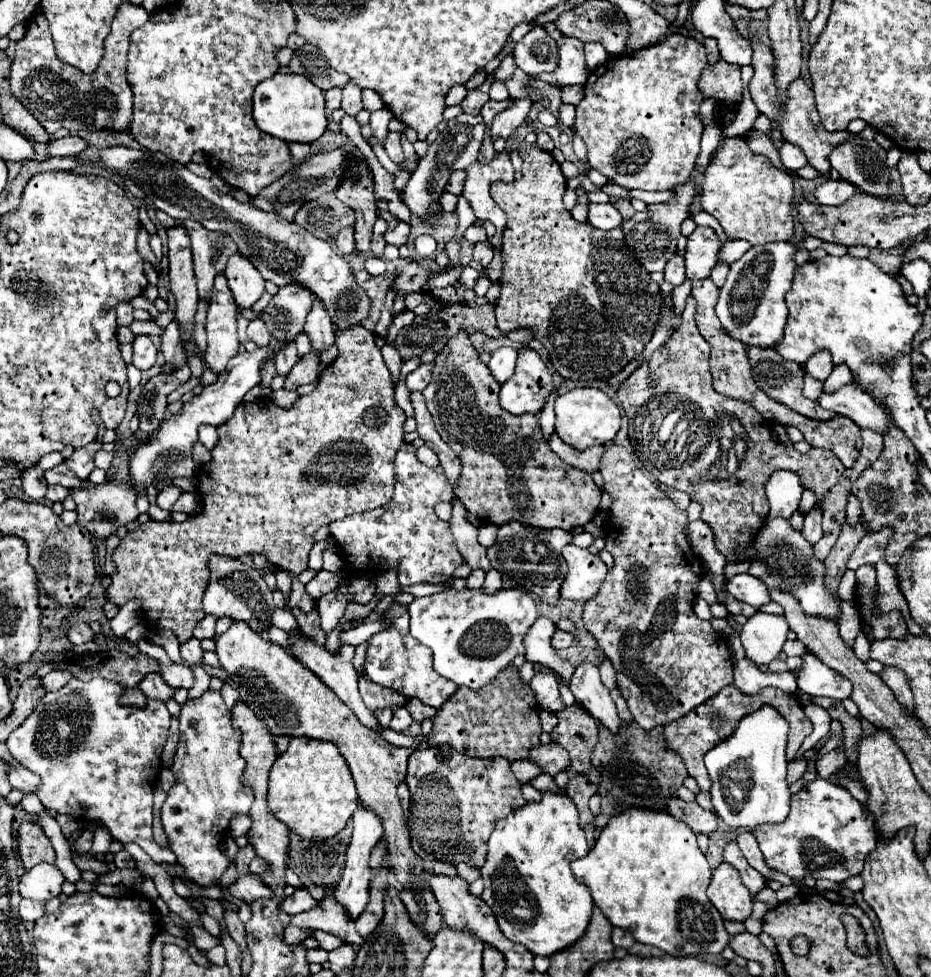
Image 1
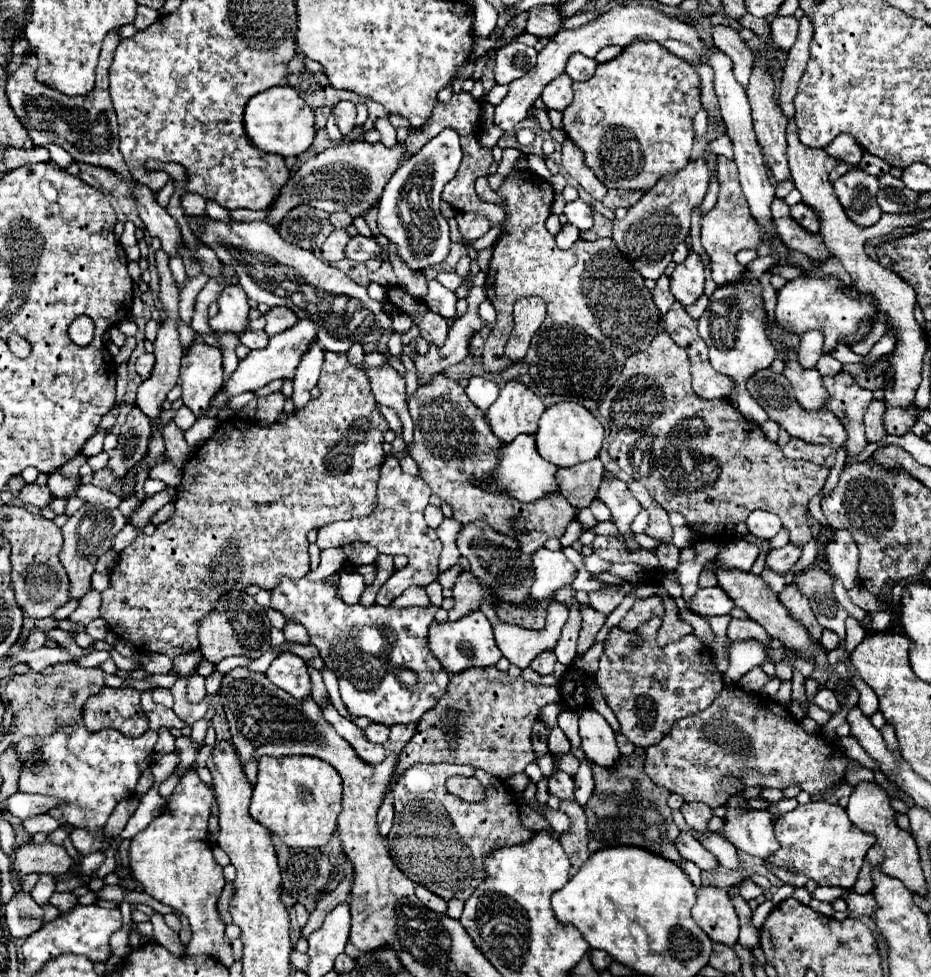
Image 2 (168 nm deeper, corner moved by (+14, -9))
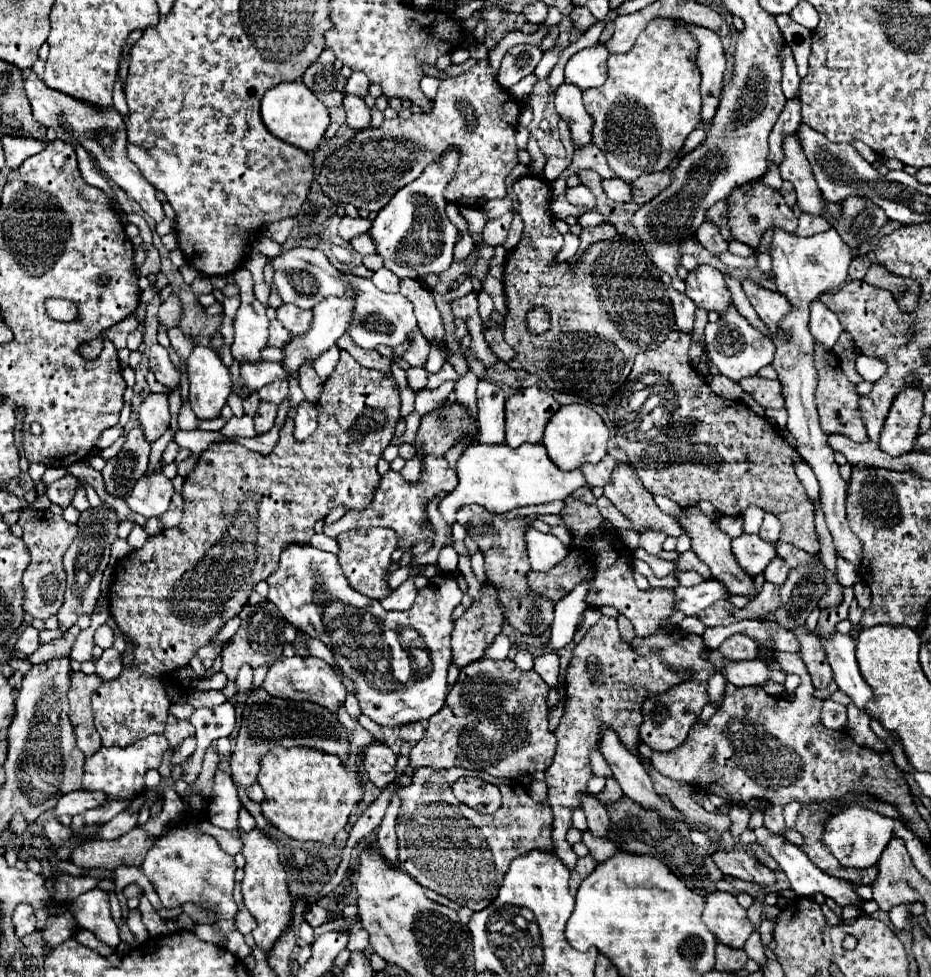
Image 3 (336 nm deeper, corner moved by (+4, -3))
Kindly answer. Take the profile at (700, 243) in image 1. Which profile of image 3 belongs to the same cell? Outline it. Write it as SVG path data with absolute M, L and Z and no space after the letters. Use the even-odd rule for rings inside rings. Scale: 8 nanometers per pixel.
M698 266L694 272L688 274L686 296L690 296L690 300L698 308L716 312L718 316L726 314L726 310L734 306L722 272L712 266Z

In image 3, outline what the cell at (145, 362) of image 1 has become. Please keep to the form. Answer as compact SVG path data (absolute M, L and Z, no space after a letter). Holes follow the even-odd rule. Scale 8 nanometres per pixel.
M152 344L148 356L150 356L150 368L156 376L156 382L170 390L176 390L180 386L180 370L172 366L166 348L162 348L160 344Z

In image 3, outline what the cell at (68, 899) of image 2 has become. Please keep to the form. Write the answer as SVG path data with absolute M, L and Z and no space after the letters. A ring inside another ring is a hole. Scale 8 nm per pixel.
M100 888L84 892L70 904L70 912L76 918L78 926L88 929L97 938L112 948L120 942L119 929L110 916L110 900L108 894Z

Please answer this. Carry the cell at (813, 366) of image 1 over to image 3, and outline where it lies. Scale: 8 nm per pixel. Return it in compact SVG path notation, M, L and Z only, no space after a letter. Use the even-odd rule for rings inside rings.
M820 300L810 304L810 332L816 342L822 342L826 348L832 348L842 332L842 326L832 310L828 310Z

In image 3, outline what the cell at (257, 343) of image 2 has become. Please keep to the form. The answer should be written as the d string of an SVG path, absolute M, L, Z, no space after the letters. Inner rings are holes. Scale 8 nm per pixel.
M278 320L270 322L270 346L282 348L286 342L290 342L290 338L292 338L292 334Z

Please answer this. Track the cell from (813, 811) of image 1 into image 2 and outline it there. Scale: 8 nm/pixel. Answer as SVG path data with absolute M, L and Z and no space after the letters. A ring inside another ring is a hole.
M824 800L798 804L796 810L782 814L774 824L774 836L780 842L780 848L766 860L766 864L774 864L794 874L804 874L818 886L840 888L852 888L856 884L862 860L874 844L874 836L858 830L840 804Z

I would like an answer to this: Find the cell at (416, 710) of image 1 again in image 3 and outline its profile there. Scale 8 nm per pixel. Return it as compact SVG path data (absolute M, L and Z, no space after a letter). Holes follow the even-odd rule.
M414 722L414 724L410 724L410 726L402 726L402 728L400 728L400 738L402 738L404 742L416 744L416 742L420 742L424 730L426 730L426 728L424 728L424 722Z

